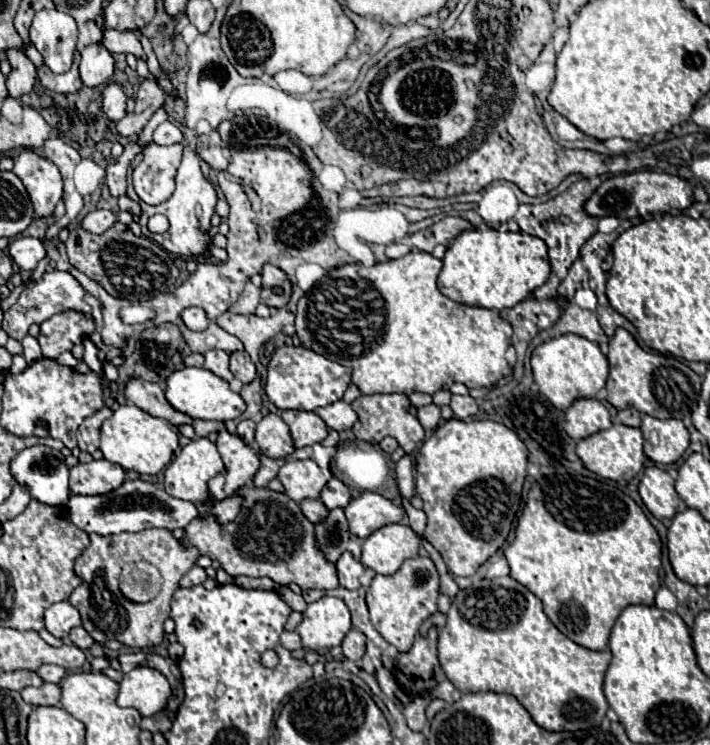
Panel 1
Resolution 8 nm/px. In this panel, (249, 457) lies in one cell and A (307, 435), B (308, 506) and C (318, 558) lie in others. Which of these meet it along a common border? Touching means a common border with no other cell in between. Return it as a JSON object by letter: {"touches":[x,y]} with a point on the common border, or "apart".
{"A":"apart","B":"apart","C":{"touches":[241,486]}}

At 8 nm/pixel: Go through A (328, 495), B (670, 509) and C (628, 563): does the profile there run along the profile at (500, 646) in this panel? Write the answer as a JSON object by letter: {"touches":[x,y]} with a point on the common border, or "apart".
{"A":"apart","B":"apart","C":{"touches":[551,620]}}

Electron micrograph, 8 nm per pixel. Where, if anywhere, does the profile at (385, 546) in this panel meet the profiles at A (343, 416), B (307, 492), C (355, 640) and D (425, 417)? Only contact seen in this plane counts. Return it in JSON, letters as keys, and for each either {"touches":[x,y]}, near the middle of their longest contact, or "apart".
{"A":"apart","B":"apart","C":"apart","D":"apart"}

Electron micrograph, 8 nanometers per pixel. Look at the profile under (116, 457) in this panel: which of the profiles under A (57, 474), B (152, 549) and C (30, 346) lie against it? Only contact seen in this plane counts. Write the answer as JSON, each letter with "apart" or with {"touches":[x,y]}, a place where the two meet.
{"A":"apart","B":"apart","C":"apart"}

